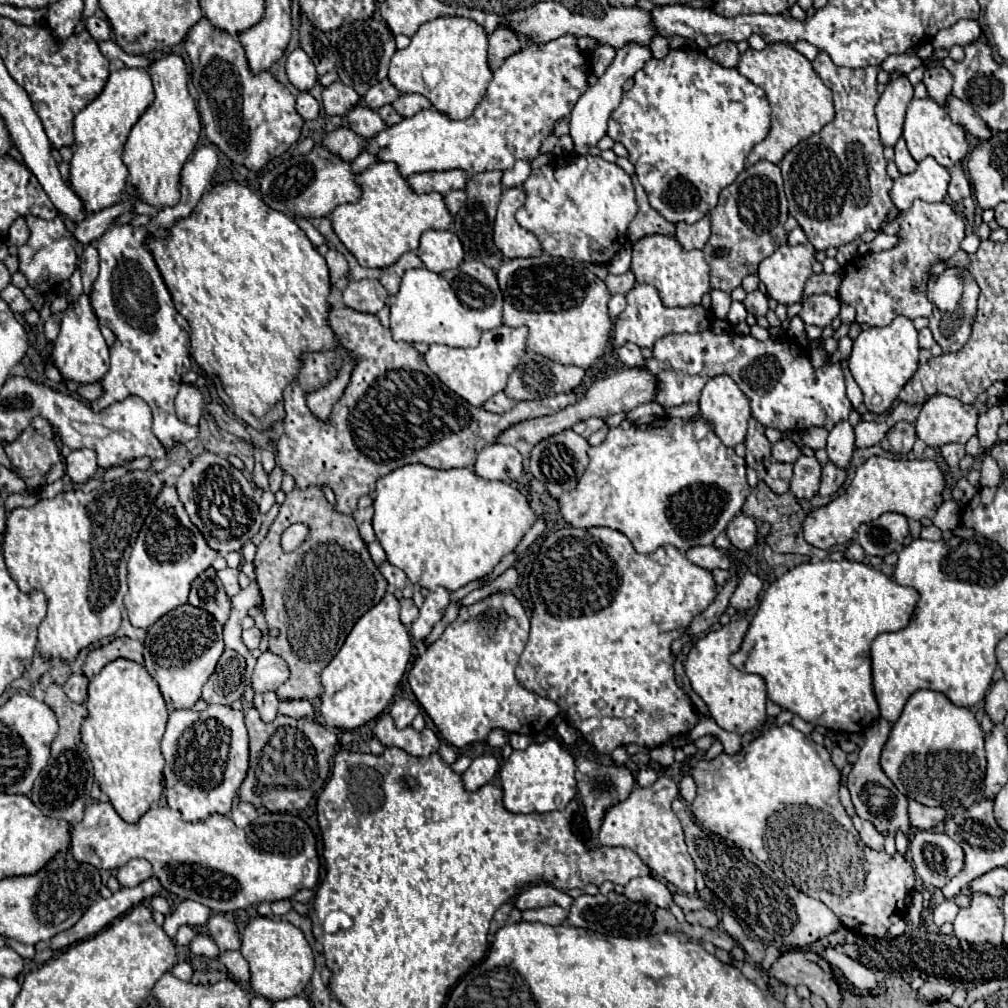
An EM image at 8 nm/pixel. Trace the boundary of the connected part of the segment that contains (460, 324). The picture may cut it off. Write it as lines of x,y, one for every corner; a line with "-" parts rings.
477,260
463,262
459,268
445,272
445,276
431,272
427,268
407,270
401,280
399,292
391,298
391,332
395,340
403,340
409,344
425,342
425,344
445,344
453,348
469,348
479,344
481,334
485,330
501,326
501,308
503,308
503,294
499,290
497,276
483,262

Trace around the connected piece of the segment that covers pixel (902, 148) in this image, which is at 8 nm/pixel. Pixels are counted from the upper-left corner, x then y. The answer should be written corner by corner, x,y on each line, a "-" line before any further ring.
899,138
899,142
895,144
895,164
897,164
897,168
899,168
901,174
911,174
917,168
917,162
909,154
903,138

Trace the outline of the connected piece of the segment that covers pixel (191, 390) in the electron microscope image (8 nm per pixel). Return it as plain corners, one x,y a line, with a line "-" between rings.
181,384
177,396
175,396
175,412
179,416
179,420
183,420
185,424
197,426
199,418
203,414
203,396
201,392
193,386
193,384

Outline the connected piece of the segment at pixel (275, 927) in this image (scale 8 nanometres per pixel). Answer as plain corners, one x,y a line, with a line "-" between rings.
253,918
241,936
241,954
249,962
251,988
271,1002
299,996
313,974
313,952
303,932
281,918

